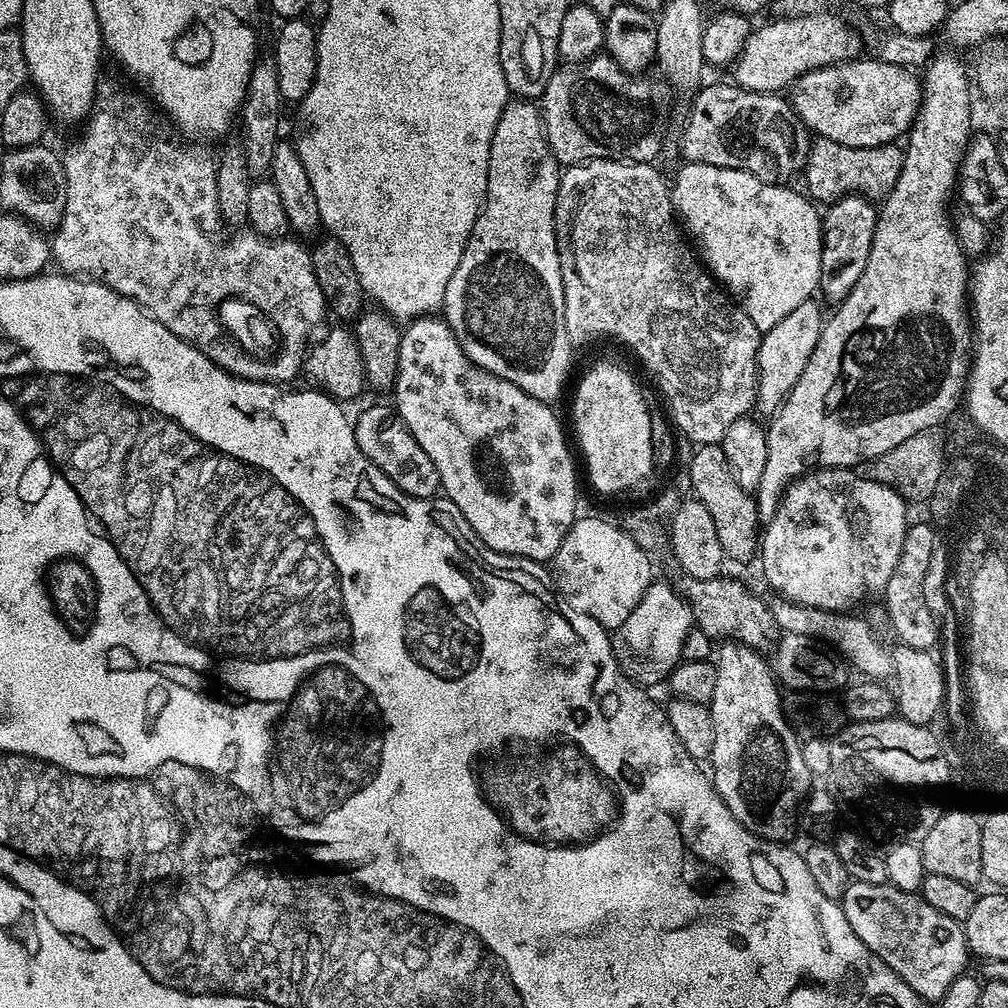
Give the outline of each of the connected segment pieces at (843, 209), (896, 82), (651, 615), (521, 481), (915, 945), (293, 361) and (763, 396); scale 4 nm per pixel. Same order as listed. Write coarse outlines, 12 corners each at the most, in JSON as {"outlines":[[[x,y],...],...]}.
{"outlines":[[[844,196],[822,216],[819,291],[847,298],[870,262],[878,208]],[[875,58],[791,85],[809,133],[842,146],[899,141],[921,81]],[[653,582],[611,633],[635,684],[667,681],[693,628],[687,600]],[[436,314],[396,411],[477,541],[551,561],[578,519],[551,407]],[[852,882],[850,930],[924,1000],[965,975],[961,921]],[[101,79],[65,152],[63,275],[212,351],[224,299],[303,365],[328,303],[299,239],[229,240],[215,163]],[[815,299],[763,333],[755,411],[771,417],[802,378],[820,330]]]}

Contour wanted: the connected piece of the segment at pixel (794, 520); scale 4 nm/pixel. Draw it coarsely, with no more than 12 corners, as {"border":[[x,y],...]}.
{"border":[[846,468],[793,480],[758,561],[802,606],[883,593],[910,517]]}

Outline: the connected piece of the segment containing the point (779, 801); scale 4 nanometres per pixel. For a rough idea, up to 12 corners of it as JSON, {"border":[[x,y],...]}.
{"border":[[721,643],[710,779],[784,842],[814,777],[764,656]]}

